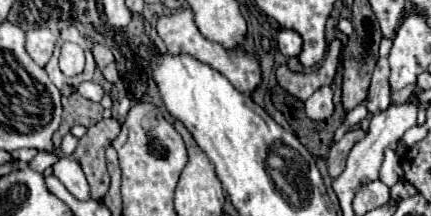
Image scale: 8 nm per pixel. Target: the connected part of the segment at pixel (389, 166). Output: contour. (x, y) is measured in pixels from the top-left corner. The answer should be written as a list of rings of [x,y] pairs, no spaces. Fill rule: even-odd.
[[[389,148],[389,150],[385,152],[385,160],[383,160],[383,164],[381,164],[379,180],[391,188],[391,186],[395,186],[395,182],[397,182],[401,176],[403,176],[401,160],[399,160],[399,156]]]

